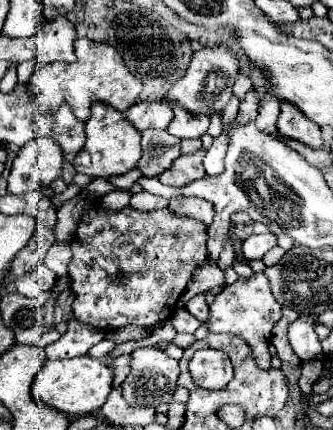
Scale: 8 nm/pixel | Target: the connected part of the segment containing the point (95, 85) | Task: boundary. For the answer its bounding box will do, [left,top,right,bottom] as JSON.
[29,39,141,121]

